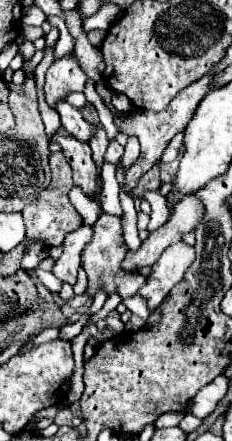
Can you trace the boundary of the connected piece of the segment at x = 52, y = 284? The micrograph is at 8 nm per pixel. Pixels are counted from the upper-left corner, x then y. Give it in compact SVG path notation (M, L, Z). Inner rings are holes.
M36 269L36 275L40 277L42 285L50 291L50 293L60 293L62 289L62 283L54 277L54 273L48 273L48 271L42 271L42 269Z

